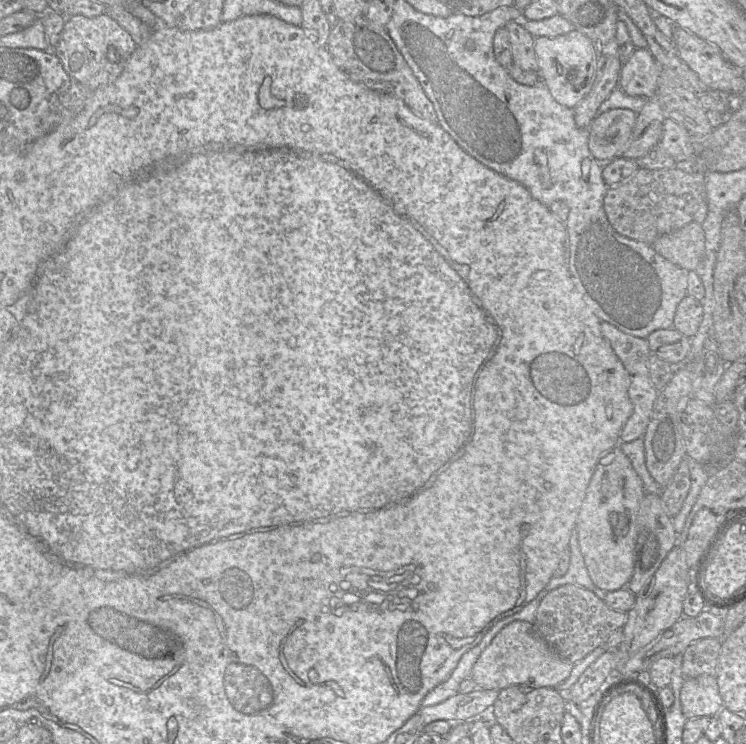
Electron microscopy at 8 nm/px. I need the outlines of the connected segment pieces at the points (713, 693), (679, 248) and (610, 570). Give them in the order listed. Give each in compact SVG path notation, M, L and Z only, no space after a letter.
M711 675L685 678L680 703L686 719L717 716L724 708L717 679Z
M692 221L676 231L660 236L652 246L671 263L693 271L706 249L705 232L702 225Z
M614 447L600 457L578 514L576 530L590 578L604 591L626 588L633 575L639 509L645 494L640 477L619 447Z

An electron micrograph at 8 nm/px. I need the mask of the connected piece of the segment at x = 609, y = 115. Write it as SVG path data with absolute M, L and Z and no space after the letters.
M614 109L602 114L598 114L591 123L589 128L589 150L592 156L596 159L596 161L602 165L602 171L604 164L623 156L631 141L634 127L636 124L636 117L637 114L631 110Z

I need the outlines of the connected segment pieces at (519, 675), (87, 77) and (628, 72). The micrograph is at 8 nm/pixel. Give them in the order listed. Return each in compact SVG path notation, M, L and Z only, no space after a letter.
M516 621L501 630L478 657L471 678L477 684L477 688L498 691L512 685L555 687L568 678L573 665L541 639L534 622Z
M105 13L96 17L67 17L57 46L49 51L59 58L64 70L71 77L94 91L119 77L137 46L131 35Z
M636 48L622 65L619 88L628 96L657 96L660 66L648 48Z

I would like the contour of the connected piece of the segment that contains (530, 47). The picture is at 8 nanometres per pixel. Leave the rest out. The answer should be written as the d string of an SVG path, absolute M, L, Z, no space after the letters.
M511 21L505 27L509 33L513 62L523 70L538 73L539 65L534 49L535 37L520 21Z

